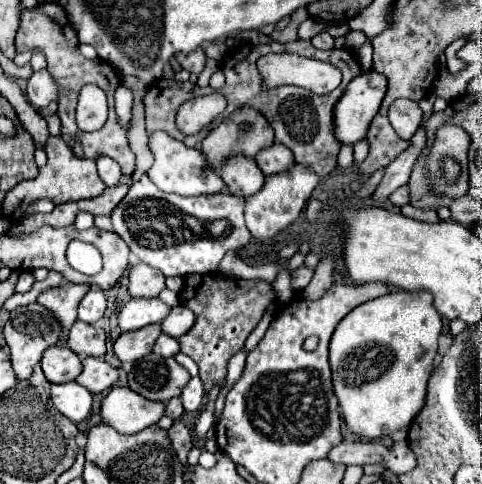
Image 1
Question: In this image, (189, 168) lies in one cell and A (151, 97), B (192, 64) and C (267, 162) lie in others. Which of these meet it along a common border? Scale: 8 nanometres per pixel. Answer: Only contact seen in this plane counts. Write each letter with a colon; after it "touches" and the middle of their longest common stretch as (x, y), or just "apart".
A: touches (175, 138)
B: apart
C: apart

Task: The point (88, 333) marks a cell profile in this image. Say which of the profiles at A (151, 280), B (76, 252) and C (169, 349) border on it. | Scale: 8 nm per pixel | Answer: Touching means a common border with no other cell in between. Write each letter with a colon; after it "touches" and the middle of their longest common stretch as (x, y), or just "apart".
A: apart
B: apart
C: apart

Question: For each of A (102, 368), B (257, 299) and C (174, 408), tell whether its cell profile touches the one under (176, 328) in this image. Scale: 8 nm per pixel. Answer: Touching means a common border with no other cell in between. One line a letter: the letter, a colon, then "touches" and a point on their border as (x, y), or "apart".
A: apart
B: touches (194, 318)
C: apart

